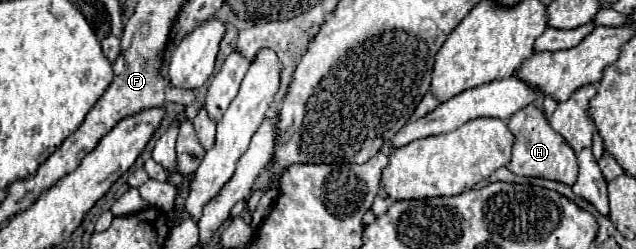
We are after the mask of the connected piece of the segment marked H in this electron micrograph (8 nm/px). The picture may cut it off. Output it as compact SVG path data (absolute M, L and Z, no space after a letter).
M528 105L528 107L516 111L508 119L508 129L514 135L514 147L512 147L510 163L506 167L514 175L542 177L542 179L558 181L558 183L564 183L564 185L570 185L570 187L576 183L576 179L578 179L578 159L576 159L574 151L564 143L564 139L556 131L552 131L552 127L548 125L540 107Z

